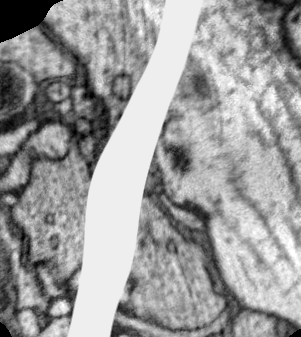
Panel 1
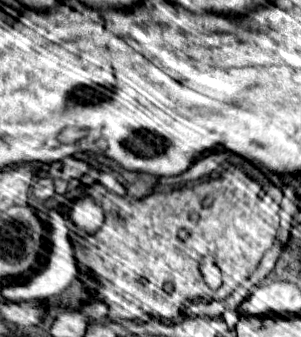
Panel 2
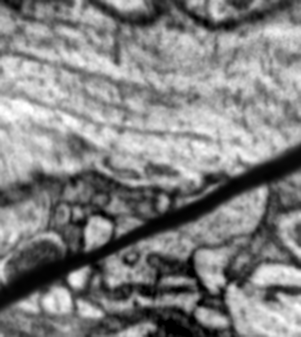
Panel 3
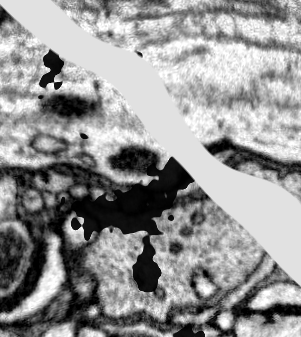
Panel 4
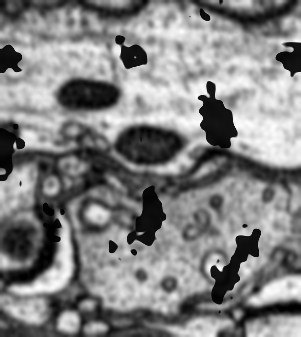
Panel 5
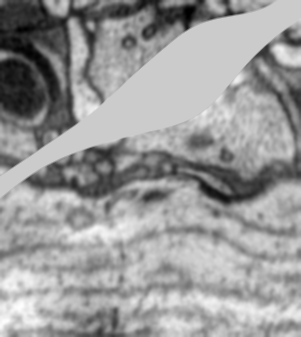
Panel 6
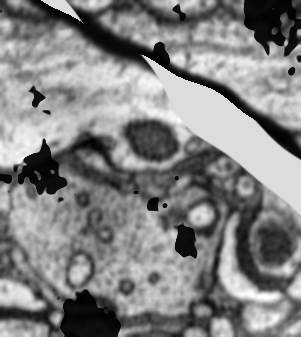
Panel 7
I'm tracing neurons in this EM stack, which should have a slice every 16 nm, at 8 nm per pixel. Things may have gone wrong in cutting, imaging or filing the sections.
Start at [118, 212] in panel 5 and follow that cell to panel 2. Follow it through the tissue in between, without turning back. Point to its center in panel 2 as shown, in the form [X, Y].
[87, 216]

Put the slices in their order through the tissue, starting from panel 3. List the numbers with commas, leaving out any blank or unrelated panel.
3, 6, 1, 4, 2, 7, 5

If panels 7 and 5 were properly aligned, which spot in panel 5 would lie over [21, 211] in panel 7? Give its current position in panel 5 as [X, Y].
[278, 213]

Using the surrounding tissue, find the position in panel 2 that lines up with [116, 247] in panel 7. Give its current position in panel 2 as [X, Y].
[173, 246]

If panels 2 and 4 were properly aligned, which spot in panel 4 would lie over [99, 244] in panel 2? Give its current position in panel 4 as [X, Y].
[96, 250]

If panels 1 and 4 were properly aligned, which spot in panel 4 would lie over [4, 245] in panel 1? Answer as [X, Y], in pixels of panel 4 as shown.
[136, 334]

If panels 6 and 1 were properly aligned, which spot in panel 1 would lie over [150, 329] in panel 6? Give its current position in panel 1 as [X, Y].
[293, 85]

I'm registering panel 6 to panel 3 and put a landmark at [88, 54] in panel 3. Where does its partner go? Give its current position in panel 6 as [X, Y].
[87, 309]

